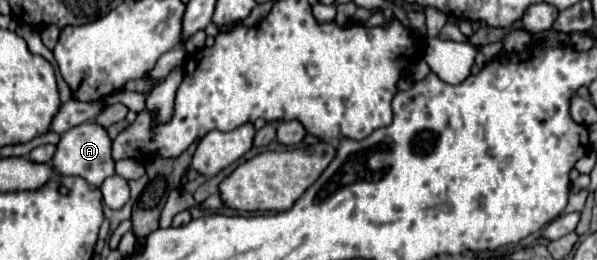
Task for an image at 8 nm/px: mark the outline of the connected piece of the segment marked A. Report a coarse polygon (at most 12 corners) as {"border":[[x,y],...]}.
{"border":[[84,122],[62,134],[52,170],[98,188],[114,174],[112,142]]}

